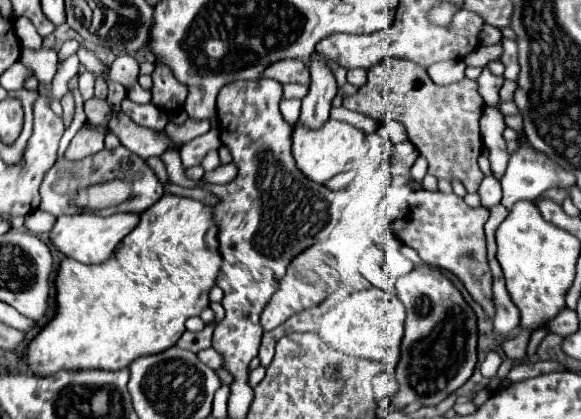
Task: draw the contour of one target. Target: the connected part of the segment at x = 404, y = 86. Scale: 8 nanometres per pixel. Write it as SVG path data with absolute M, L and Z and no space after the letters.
M386 57L386 61L380 61L380 65L374 65L368 69L368 81L364 87L360 87L356 91L356 95L346 97L344 99L344 107L362 115L368 115L380 123L392 119L392 121L400 121L406 131L408 131L408 139L410 143L420 151L420 155L424 155L430 163L428 173L434 177L444 177L444 179L460 179L466 187L468 193L476 193L478 185L482 181L482 171L478 167L478 157L482 153L482 139L480 139L480 129L478 129L478 119L482 115L484 109L484 101L478 93L478 85L472 79L462 79L458 83L452 85L436 85L428 73L426 67L414 65L410 61L402 61L396 57Z

